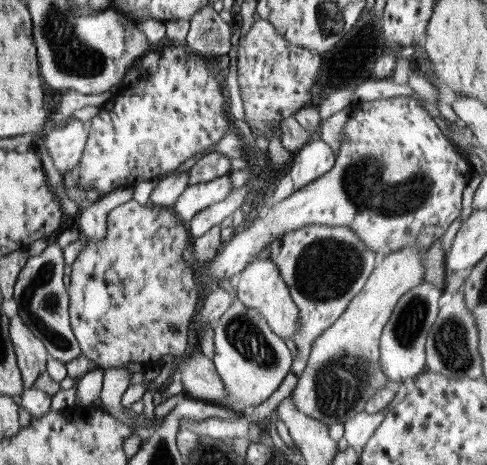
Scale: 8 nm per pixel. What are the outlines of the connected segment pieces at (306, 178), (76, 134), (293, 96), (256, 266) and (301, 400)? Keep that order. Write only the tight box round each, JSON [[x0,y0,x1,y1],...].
[[290,135,335,190],[44,119,88,173],[236,17,322,140],[235,258,298,340],[290,246,425,425]]

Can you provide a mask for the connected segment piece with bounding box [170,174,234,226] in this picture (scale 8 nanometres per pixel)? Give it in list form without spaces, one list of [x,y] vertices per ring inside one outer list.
[[[229,174],[210,180],[208,183],[188,185],[184,193],[178,196],[170,206],[181,222],[187,226],[195,214],[226,198],[230,189],[234,188],[229,180]]]

